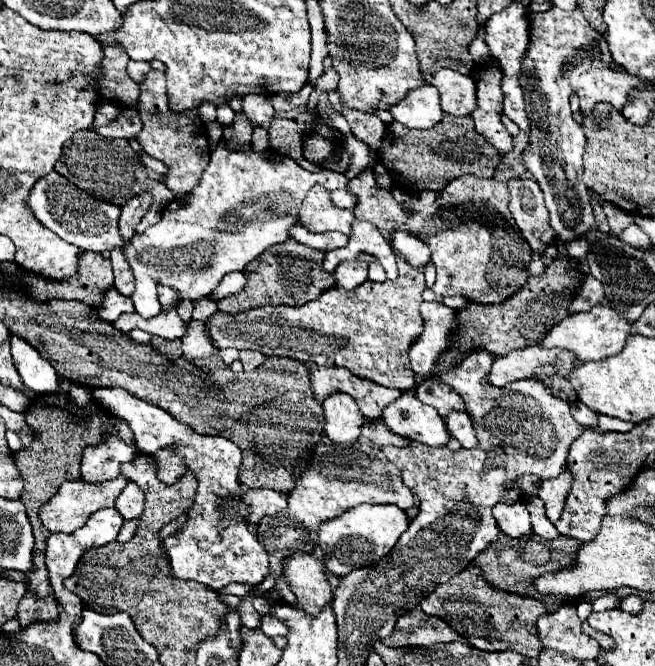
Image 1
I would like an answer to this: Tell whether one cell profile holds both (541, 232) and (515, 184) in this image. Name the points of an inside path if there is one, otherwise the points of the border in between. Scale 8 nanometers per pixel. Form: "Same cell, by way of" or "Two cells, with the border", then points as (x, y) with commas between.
Same cell, by way of (519, 214)

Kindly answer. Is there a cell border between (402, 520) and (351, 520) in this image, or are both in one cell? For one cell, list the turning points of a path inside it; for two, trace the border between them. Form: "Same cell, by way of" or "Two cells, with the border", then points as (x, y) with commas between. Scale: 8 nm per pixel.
Same cell, by way of (376, 515)

